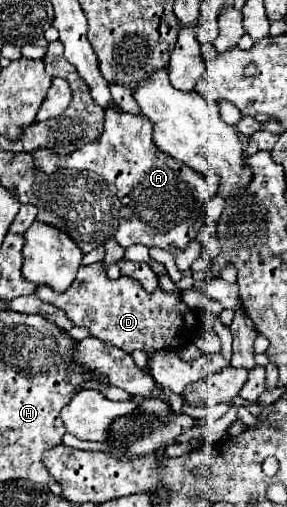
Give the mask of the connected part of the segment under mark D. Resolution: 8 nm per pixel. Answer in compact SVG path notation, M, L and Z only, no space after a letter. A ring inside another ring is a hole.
M93 263L87 267L81 265L77 279L65 293L53 293L51 287L41 285L37 287L35 297L65 311L71 323L89 329L91 337L97 337L129 353L141 349L151 355L157 349L175 349L191 343L197 333L195 313L181 301L181 297L163 293L161 289L147 293L135 279L129 277L111 281L107 279L103 263Z

